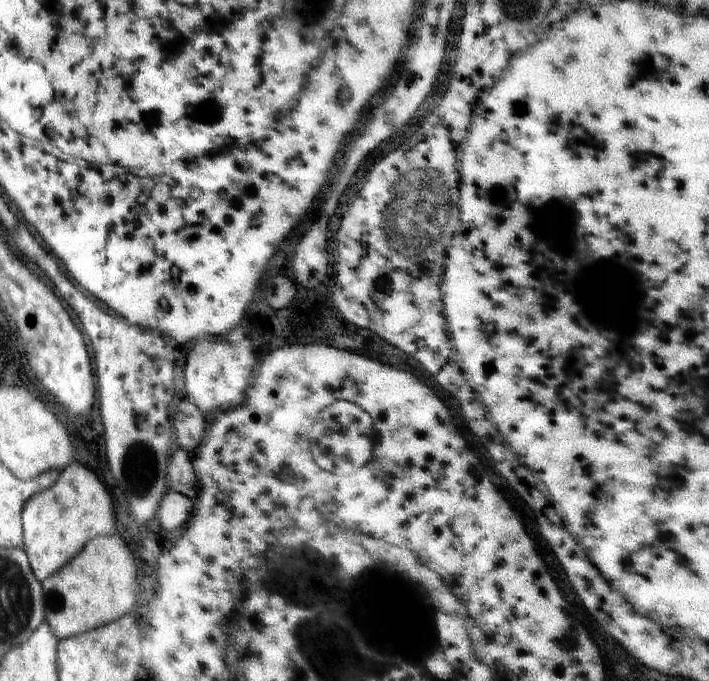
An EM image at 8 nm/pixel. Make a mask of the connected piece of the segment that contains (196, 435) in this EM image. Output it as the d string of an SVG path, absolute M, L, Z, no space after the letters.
M182 400L178 404L176 414L174 414L174 424L172 426L174 426L174 432L176 432L182 448L184 450L194 450L198 446L198 442L202 440L206 422L204 422L200 410L194 404Z

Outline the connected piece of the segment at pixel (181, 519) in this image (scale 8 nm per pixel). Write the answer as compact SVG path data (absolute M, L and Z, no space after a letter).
M176 490L166 492L166 496L161 498L160 508L158 508L158 522L168 532L176 530L188 520L192 508L194 508L192 502L186 496L182 496L180 492L176 492Z

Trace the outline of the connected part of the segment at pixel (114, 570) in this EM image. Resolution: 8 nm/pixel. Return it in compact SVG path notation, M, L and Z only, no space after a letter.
M100 535L86 542L86 546L82 547L82 552L79 552L66 566L42 582L45 621L52 634L61 641L65 638L80 636L89 630L96 630L96 628L116 620L120 614L129 615L130 609L137 599L136 576L138 576L138 572L136 570L138 570L136 558L120 536Z

